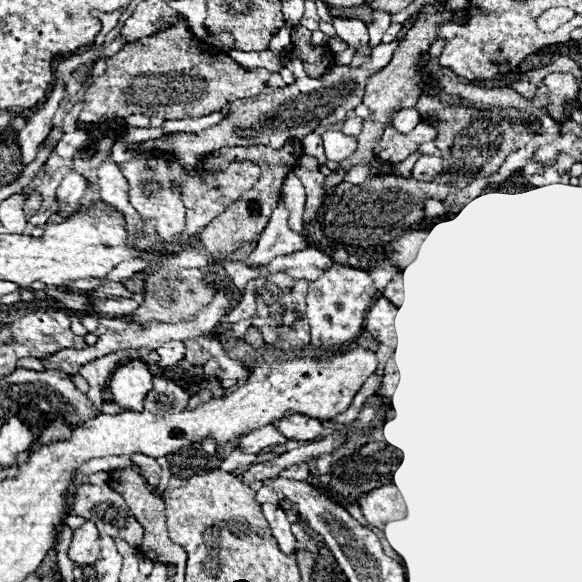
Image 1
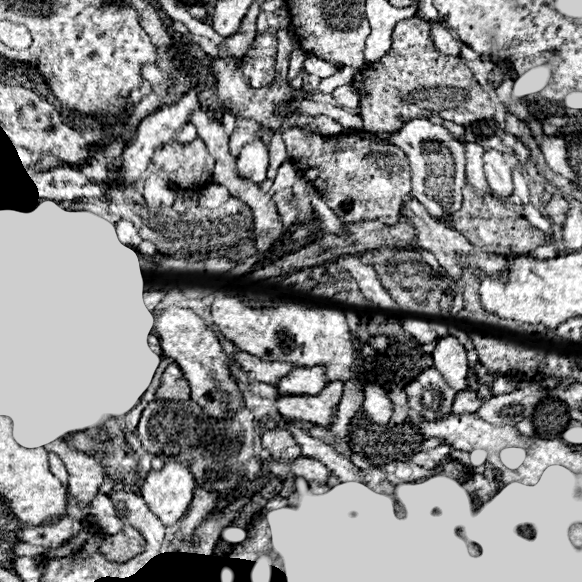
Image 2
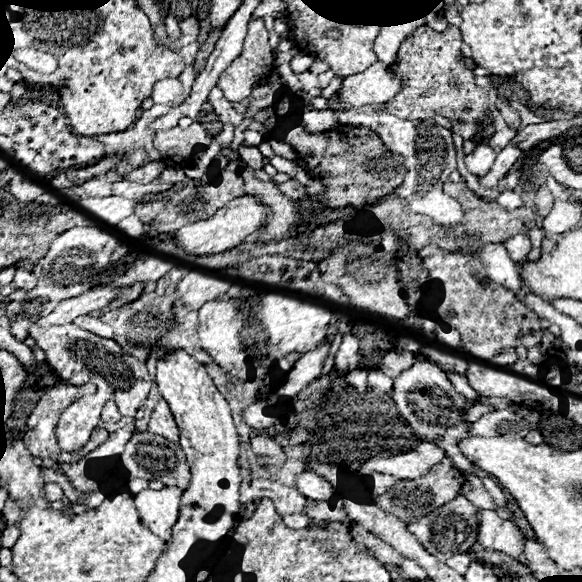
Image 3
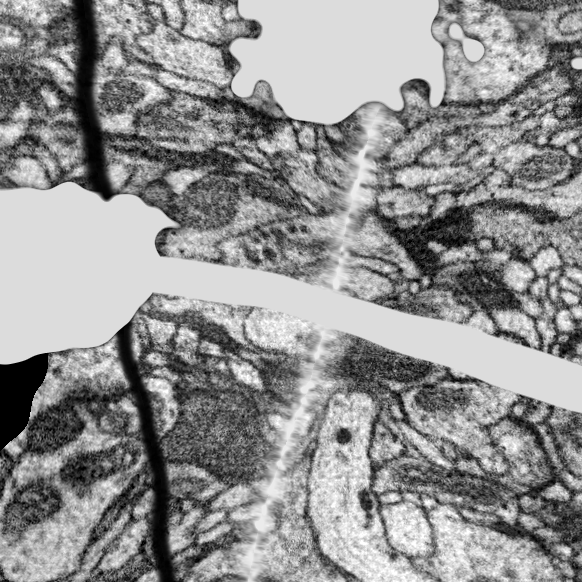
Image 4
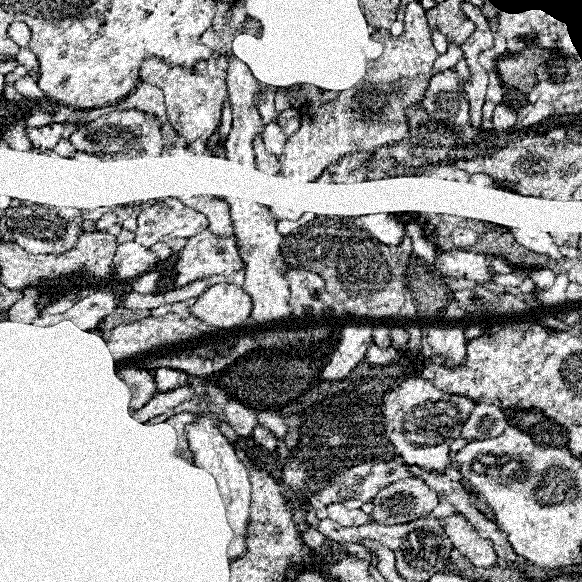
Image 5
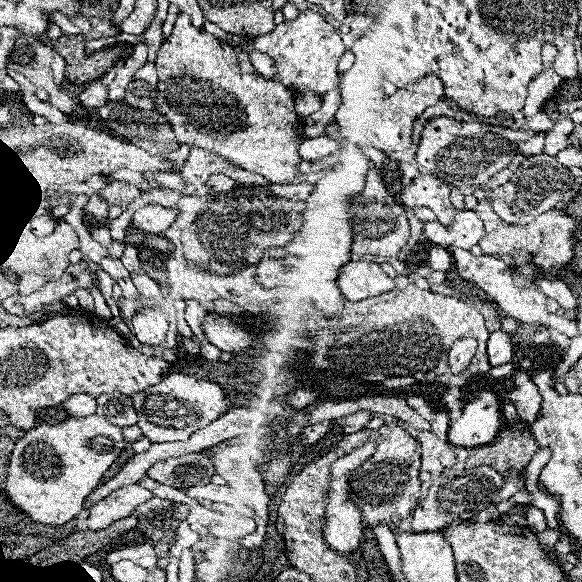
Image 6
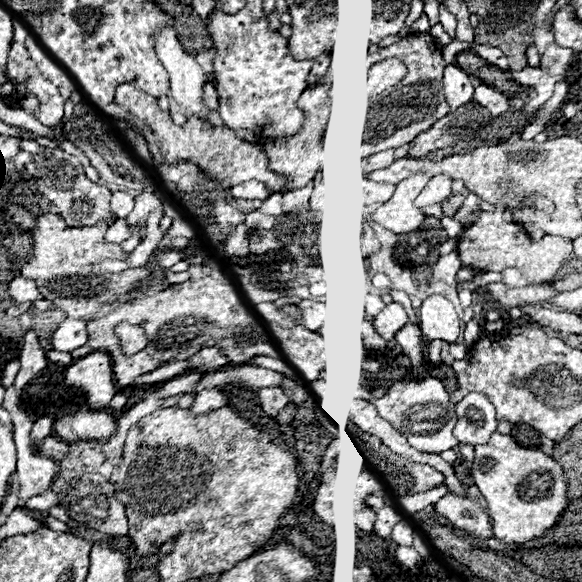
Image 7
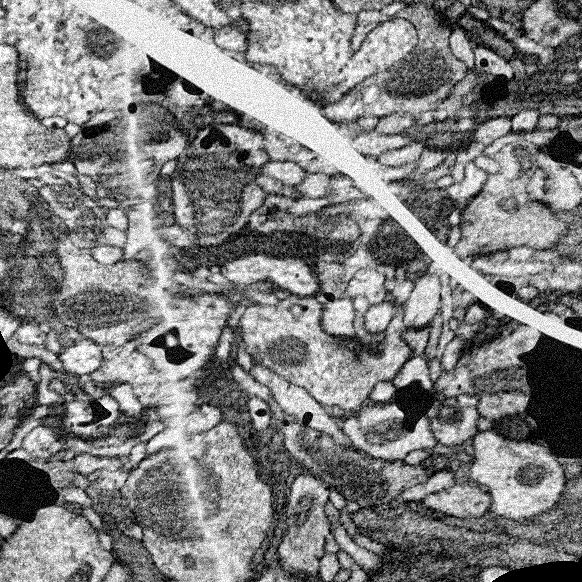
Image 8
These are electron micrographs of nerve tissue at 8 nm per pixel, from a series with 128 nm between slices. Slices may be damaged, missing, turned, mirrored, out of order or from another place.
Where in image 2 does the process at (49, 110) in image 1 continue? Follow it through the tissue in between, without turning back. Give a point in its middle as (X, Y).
(553, 149)

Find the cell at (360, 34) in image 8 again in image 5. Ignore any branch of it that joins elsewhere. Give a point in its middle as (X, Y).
(381, 77)

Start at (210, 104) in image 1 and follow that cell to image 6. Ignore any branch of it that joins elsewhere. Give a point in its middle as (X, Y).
(137, 22)

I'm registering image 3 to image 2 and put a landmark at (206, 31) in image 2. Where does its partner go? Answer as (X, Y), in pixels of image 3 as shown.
(197, 40)

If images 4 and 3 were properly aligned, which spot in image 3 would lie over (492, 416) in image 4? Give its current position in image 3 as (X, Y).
(71, 373)

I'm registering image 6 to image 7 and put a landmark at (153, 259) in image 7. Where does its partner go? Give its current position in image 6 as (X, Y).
(446, 261)

